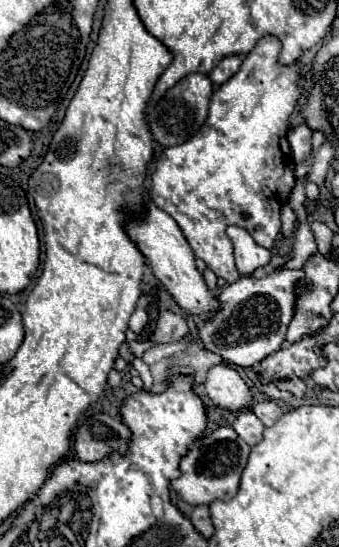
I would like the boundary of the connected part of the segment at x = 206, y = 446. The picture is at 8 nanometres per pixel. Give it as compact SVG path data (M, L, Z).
M229 426L217 428L215 432L199 438L191 446L189 454L181 460L181 476L173 480L171 486L179 498L183 498L193 506L211 504L215 500L231 500L239 490L241 472L247 464L249 452L251 452L251 446L245 444L233 428Z

